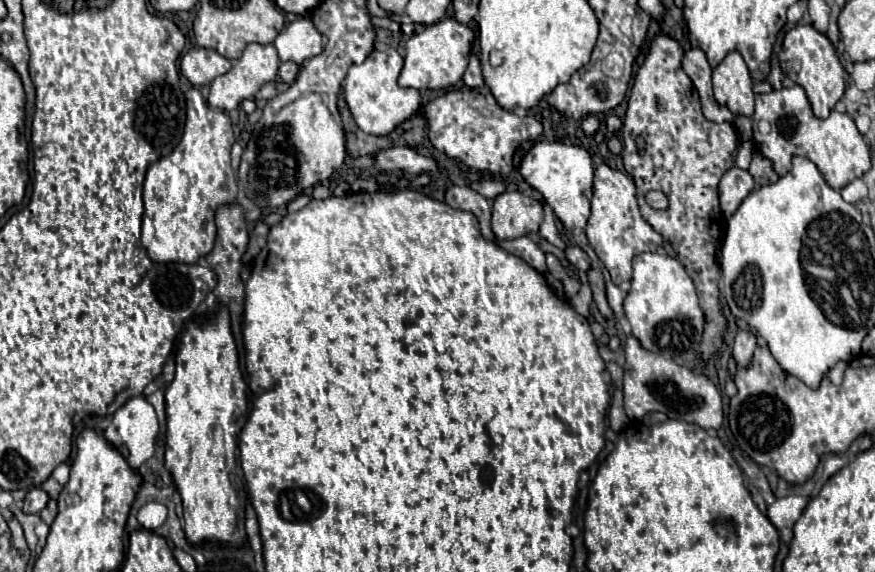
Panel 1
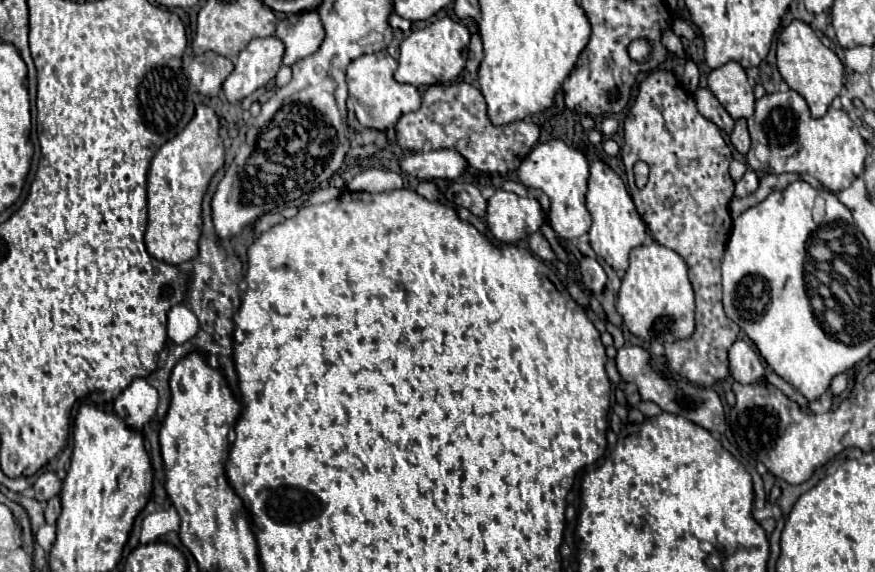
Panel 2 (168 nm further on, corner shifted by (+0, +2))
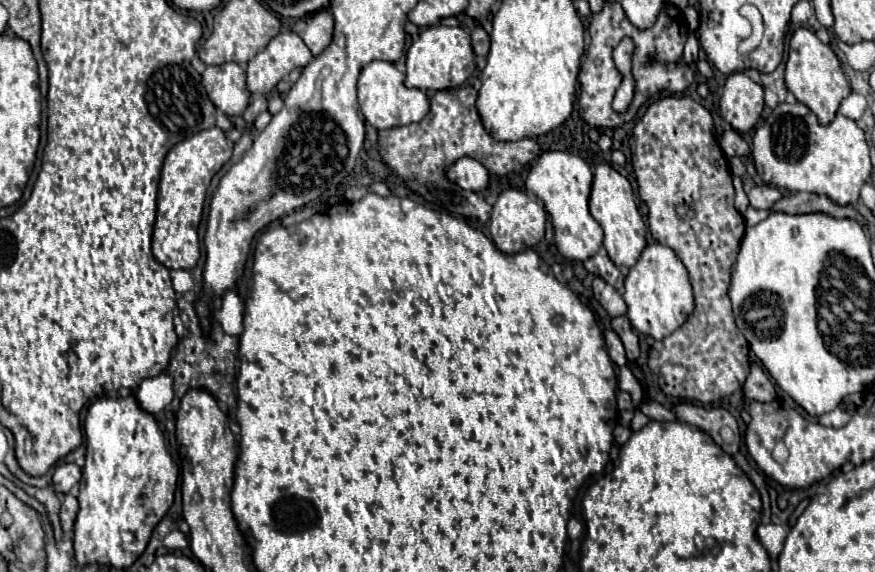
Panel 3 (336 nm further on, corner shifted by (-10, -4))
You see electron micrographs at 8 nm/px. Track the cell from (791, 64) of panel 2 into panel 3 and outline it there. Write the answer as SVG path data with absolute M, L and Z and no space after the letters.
M807 28L795 30L789 40L785 84L787 84L789 92L793 92L797 102L805 104L819 118L821 124L829 124L835 118L841 100L845 100L845 96L851 94L851 86L841 70L841 64L839 64L835 52L827 44L823 44L815 36L815 32L811 32Z

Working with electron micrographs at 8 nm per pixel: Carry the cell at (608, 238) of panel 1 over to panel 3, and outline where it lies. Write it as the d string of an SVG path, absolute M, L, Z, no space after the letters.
M599 164L595 168L591 196L589 196L589 212L601 224L601 228L605 232L603 246L605 246L609 258L615 262L615 266L631 268L647 244L645 242L645 224L637 210L637 204L633 198L633 188L631 188L629 180L623 178L609 164Z

